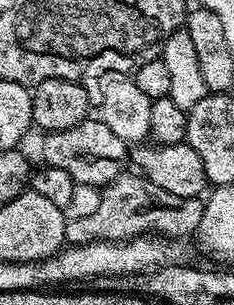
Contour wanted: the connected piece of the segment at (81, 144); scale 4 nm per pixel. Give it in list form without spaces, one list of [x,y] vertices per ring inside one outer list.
[[[88,117],[82,123],[73,125],[73,129],[53,131],[42,136],[42,162],[53,169],[61,169],[69,173],[76,183],[93,185],[97,188],[108,186],[119,175],[124,174],[129,163],[129,144],[116,137],[109,125],[105,125],[98,117]]]

